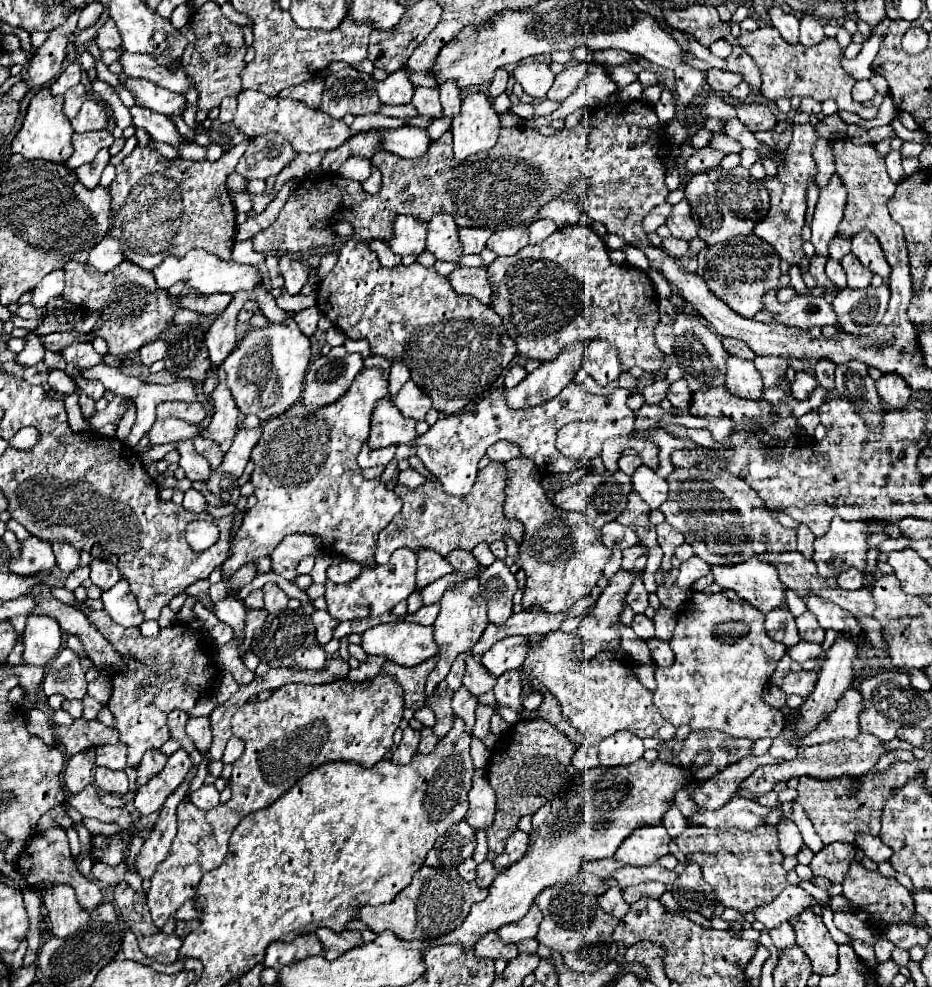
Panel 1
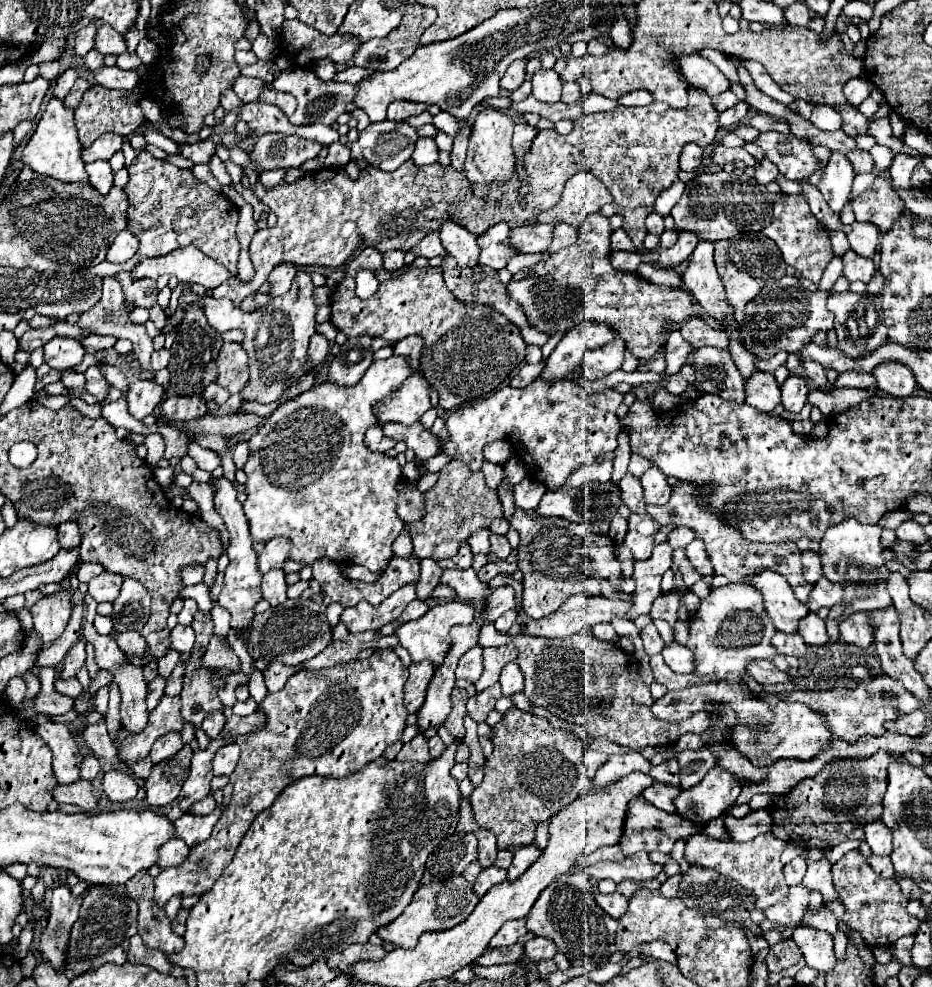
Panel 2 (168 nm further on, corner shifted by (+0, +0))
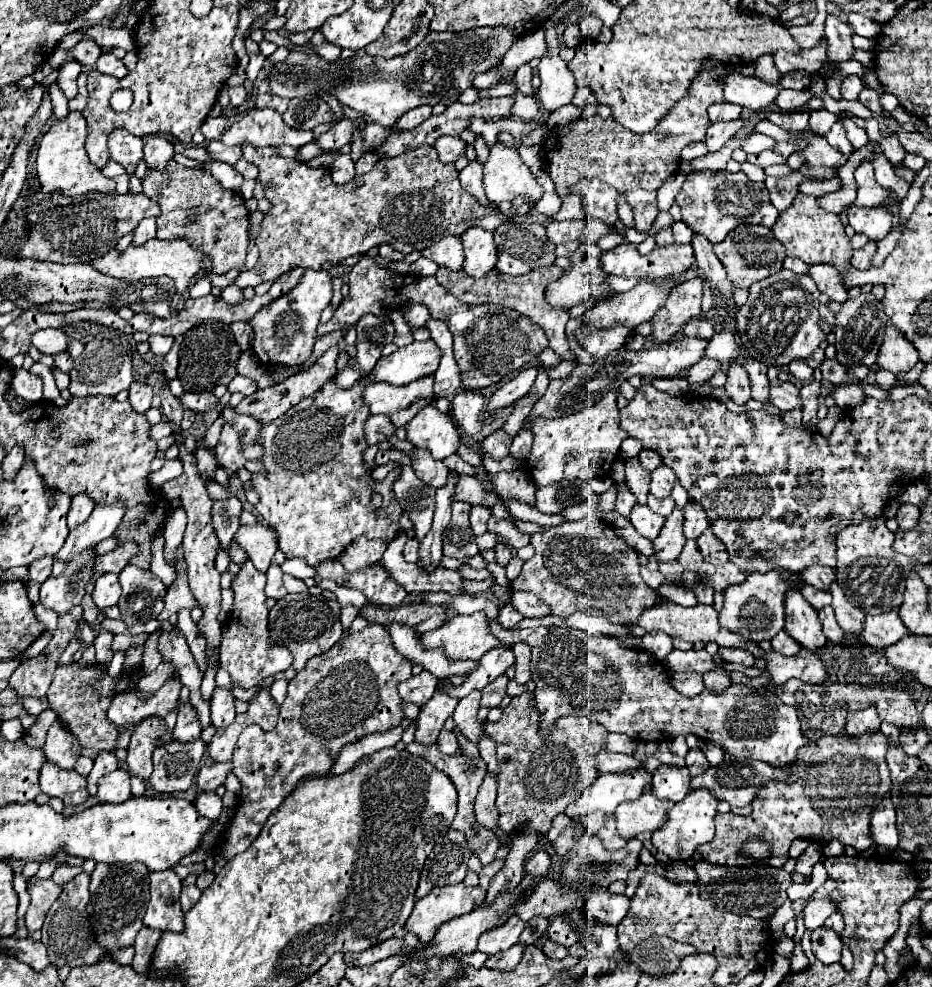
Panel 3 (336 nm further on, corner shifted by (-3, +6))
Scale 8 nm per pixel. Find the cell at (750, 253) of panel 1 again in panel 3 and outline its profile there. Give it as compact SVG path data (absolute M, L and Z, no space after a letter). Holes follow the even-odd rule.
M737 226L733 232L729 232L729 236L715 244L715 254L721 260L721 264L727 270L727 278L733 282L735 288L743 288L747 290L753 282L763 280L767 276L771 276L773 272L779 272L783 268L783 260L787 258L783 244L773 236L771 228L767 226Z

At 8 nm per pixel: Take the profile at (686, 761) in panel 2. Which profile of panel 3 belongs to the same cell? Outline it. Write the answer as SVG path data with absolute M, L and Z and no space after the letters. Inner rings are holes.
M691 748L687 758L685 758L685 762L687 762L687 768L689 768L691 776L699 776L699 774L703 774L709 768L707 758L705 758L705 754L699 748Z

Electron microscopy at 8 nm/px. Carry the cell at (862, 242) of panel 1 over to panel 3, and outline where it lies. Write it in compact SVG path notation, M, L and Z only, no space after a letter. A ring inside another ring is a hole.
M851 206L849 208L849 226L857 234L865 234L871 242L879 242L889 234L891 220L893 218L885 206L877 206L877 208Z

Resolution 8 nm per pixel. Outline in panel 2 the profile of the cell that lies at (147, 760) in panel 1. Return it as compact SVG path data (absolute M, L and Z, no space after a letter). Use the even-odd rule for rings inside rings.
M180 732L178 734L166 734L154 742L154 746L150 750L150 758L154 764L158 764L158 762L174 756L178 750L182 750L182 746L184 746L184 742L182 742Z

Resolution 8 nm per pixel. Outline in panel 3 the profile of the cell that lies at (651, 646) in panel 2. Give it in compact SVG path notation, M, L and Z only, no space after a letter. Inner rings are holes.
M647 632L643 638L643 648L653 654L653 658L657 660L663 660L669 650L673 650L673 644L671 644L671 638L665 636L665 632Z

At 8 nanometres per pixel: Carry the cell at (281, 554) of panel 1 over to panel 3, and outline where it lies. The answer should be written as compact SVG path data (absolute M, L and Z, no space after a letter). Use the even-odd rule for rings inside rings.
M261 524L241 526L239 532L233 538L249 554L249 560L255 564L255 568L259 572L265 572L269 568L269 562L271 562L273 554L277 552L277 534L275 534L275 530L265 528Z

